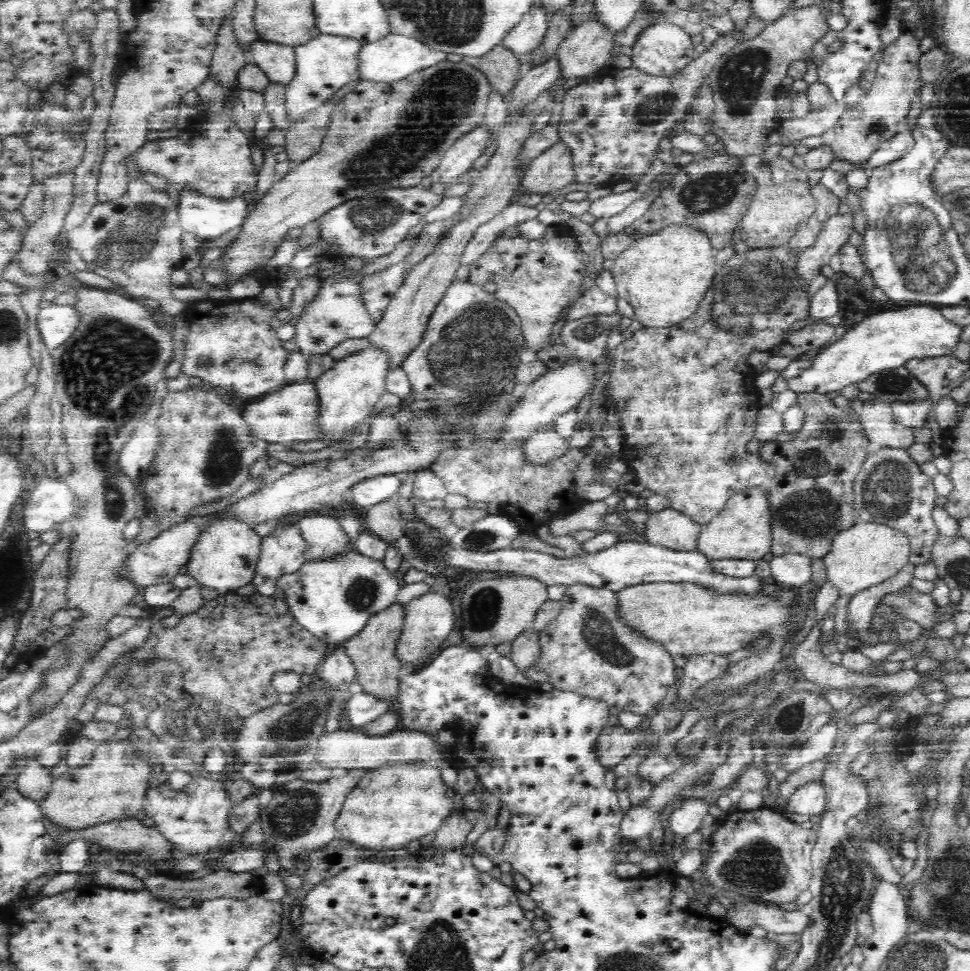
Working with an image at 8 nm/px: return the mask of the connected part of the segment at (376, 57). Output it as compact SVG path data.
M389 33L375 42L364 44L360 48L357 55L359 80L380 83L400 81L418 70L435 66L438 62L446 59L446 53L433 50L430 46L418 41L416 38Z

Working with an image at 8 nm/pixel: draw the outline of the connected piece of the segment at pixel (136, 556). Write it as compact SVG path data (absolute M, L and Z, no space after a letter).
M206 517L194 518L190 522L174 526L174 528L164 532L162 536L154 538L154 540L133 547L132 556L130 556L130 562L128 562L129 577L142 589L145 586L150 586L150 584L162 584L162 582L173 580L174 576L179 574L179 570L187 565L189 553L193 546L192 542L199 534L199 525L206 520Z

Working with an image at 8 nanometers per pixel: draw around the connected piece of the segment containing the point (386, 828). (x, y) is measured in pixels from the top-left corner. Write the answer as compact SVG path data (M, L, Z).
M426 762L384 764L370 769L344 798L334 820L339 838L365 849L397 849L435 832L453 808L455 790L442 781L439 769Z

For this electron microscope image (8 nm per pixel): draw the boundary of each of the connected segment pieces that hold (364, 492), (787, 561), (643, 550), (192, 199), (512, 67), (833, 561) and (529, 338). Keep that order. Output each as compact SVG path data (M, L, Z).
M397 473L374 474L370 478L362 478L349 490L356 506L367 508L397 495L401 484L401 475Z
M799 553L774 555L769 572L781 584L800 587L812 579L811 558Z
M618 541L613 546L584 556L574 555L571 558L558 558L552 554L542 554L530 550L514 550L506 548L491 552L469 552L468 550L452 550L443 561L447 567L461 567L463 569L479 571L495 571L498 574L530 575L542 579L548 586L557 585L586 585L596 588L607 588L619 591L627 586L646 584L652 582L699 582L706 586L715 586L722 592L741 590L750 592L760 587L758 577L726 577L714 573L709 568L709 559L699 551L678 552L659 544L644 542Z
M182 184L177 189L179 222L185 232L190 232L200 238L208 240L218 238L235 226L242 224L245 221L244 218L248 215L248 205L246 200L242 198L242 194L240 196L230 196L230 198L210 196L189 184Z
M502 44L494 46L486 55L466 56L464 61L482 70L493 88L509 96L517 84L520 56Z
M858 521L838 532L832 539L830 551L823 557L826 579L838 588L838 599L832 606L837 637L847 633L850 599L861 590L884 582L909 562L910 540L904 532L876 522Z
M547 227L544 236L538 240L524 240L516 234L507 233L499 236L485 252L471 262L469 266L469 279L482 284L486 291L494 293L498 298L507 302L521 318L522 330L527 346L534 351L551 345L550 333L552 326L557 321L561 312L574 298L577 289L580 288L586 272L586 264L590 262L588 254L580 249L580 245L573 235L562 236L556 229Z

